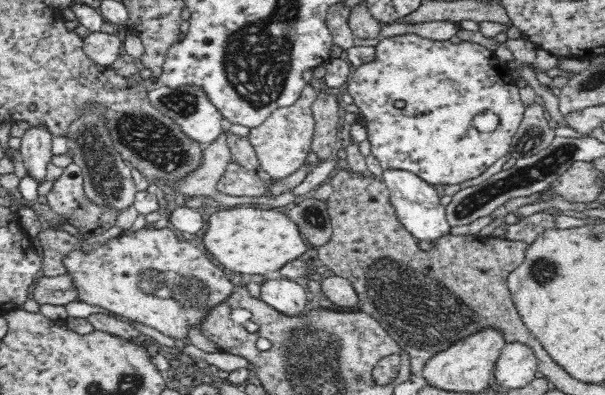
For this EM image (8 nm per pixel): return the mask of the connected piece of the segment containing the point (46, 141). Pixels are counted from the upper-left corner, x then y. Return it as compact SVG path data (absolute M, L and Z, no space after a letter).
M44 123L31 125L21 136L20 153L26 171L39 183L45 177L45 167L51 159L51 140L54 135L46 129Z

